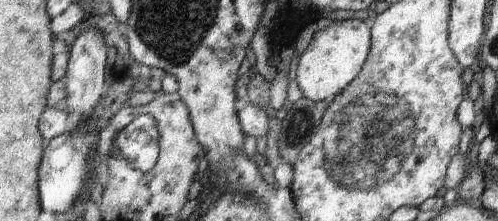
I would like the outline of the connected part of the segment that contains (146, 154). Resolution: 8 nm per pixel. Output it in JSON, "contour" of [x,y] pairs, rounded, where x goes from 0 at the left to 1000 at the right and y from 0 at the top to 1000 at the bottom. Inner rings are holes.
{"contour":[[[281,520],[245,579],[225,643],[227,670],[267,765],[295,783],[315,738],[321,606],[307,525]]]}

